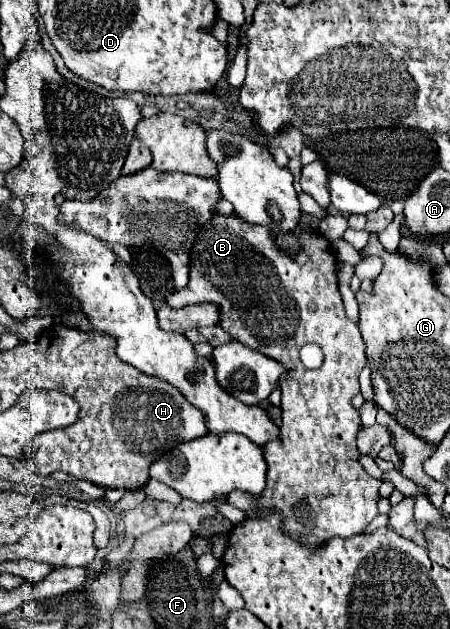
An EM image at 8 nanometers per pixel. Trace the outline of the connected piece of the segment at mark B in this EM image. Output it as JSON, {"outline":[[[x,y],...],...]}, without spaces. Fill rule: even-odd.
{"outline":[[[216,211],[208,223],[198,231],[190,247],[190,281],[182,291],[168,297],[170,307],[184,307],[192,303],[216,303],[220,309],[218,325],[246,347],[268,355],[282,363],[286,373],[280,377],[282,389],[282,427],[280,437],[268,441],[262,451],[267,463],[267,483],[260,497],[244,491],[232,491],[228,495],[230,505],[242,511],[254,507],[274,509],[284,515],[282,531],[300,545],[318,549],[322,543],[334,537],[352,537],[366,529],[366,525],[378,515],[378,489],[380,481],[370,477],[358,463],[356,435],[362,427],[358,411],[350,405],[350,399],[360,393],[358,375],[366,365],[366,345],[358,331],[358,323],[350,321],[342,307],[342,297],[336,279],[336,257],[328,245],[328,239],[316,231],[292,231],[296,237],[296,253],[288,253],[274,241],[274,231],[262,225],[252,225],[238,215],[222,215]],[[306,343],[322,347],[324,363],[320,369],[306,369],[298,357],[298,351]]]}

